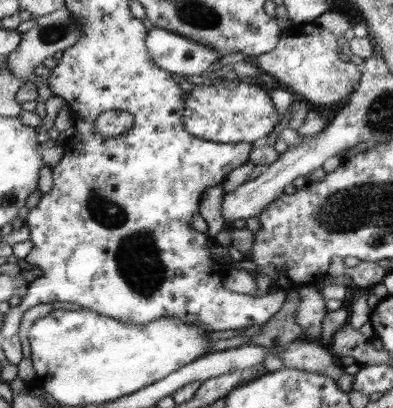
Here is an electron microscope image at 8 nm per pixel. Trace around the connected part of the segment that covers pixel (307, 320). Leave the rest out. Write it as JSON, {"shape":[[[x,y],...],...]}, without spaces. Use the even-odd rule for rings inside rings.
{"shape":[[[313,285],[298,288],[301,302],[295,311],[295,322],[303,328],[303,334],[317,340],[323,332],[322,323],[328,313],[326,300]]]}

